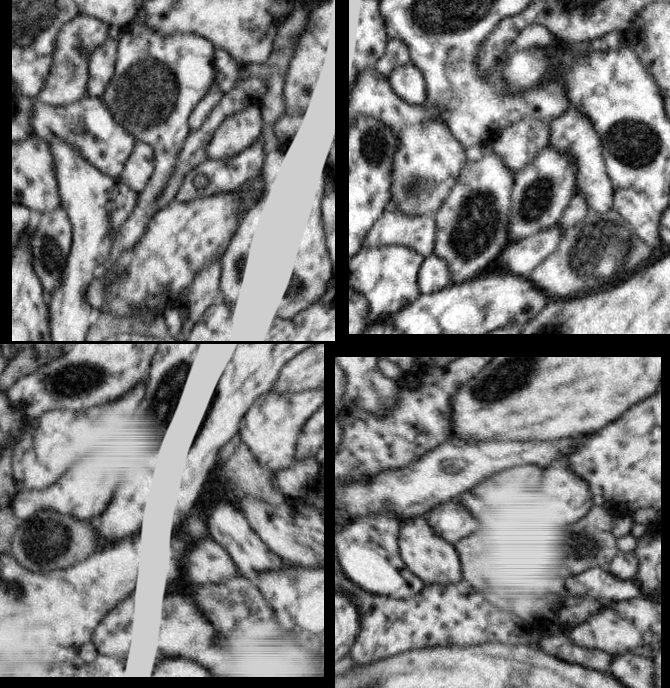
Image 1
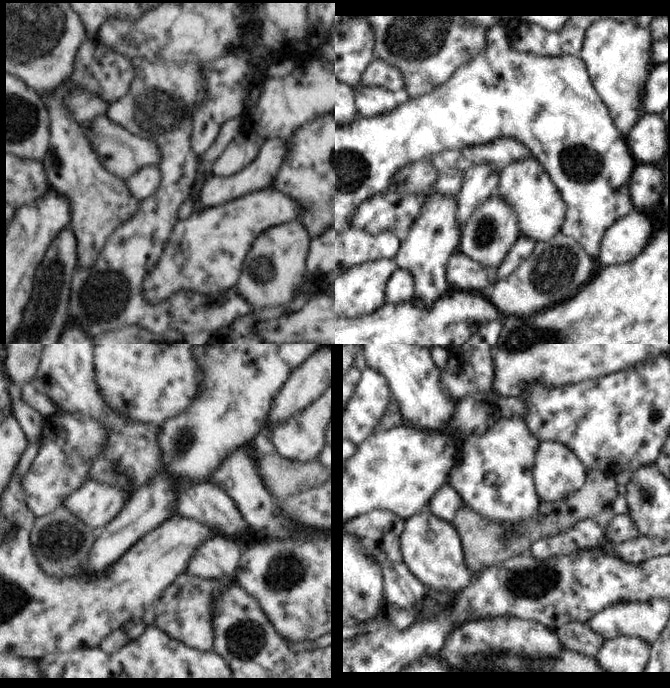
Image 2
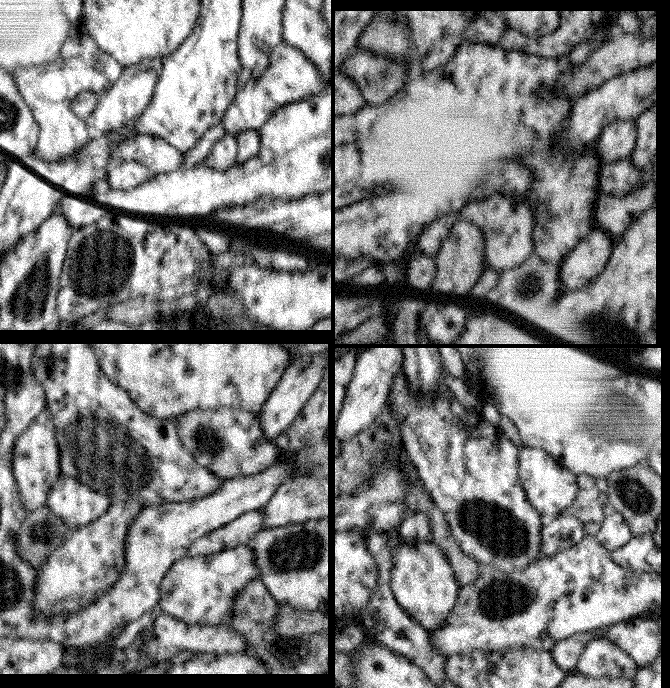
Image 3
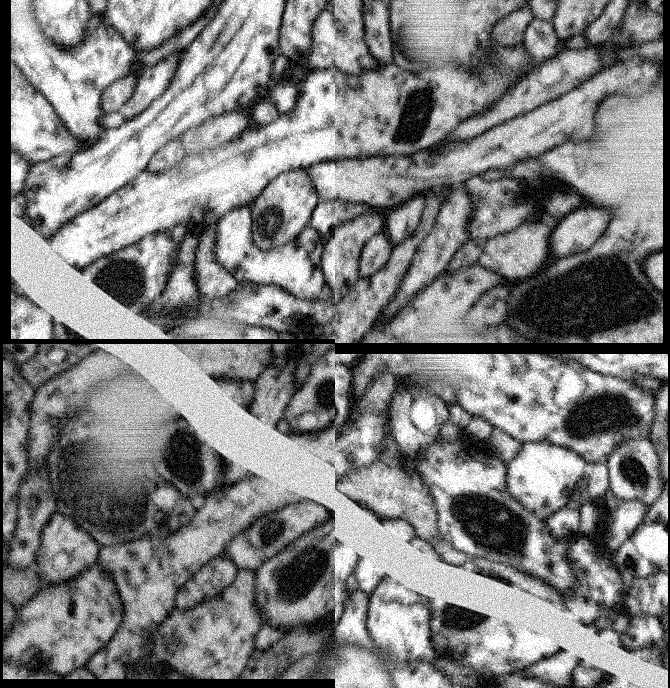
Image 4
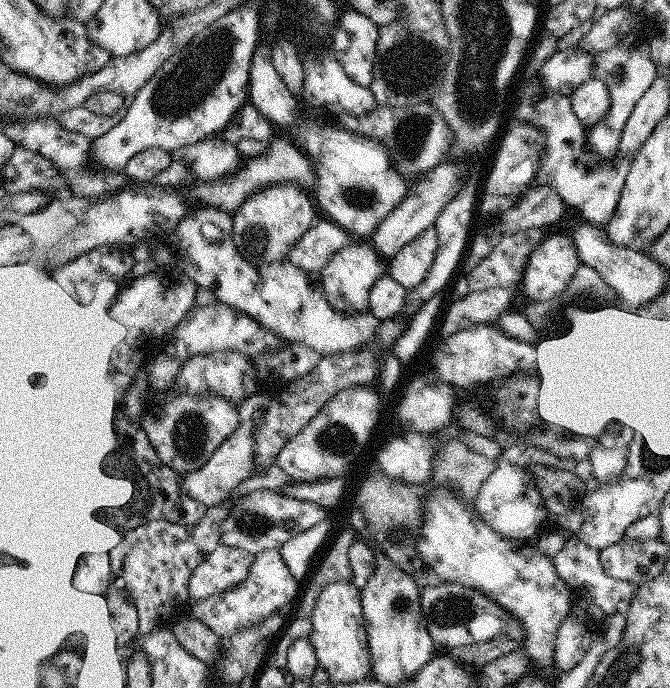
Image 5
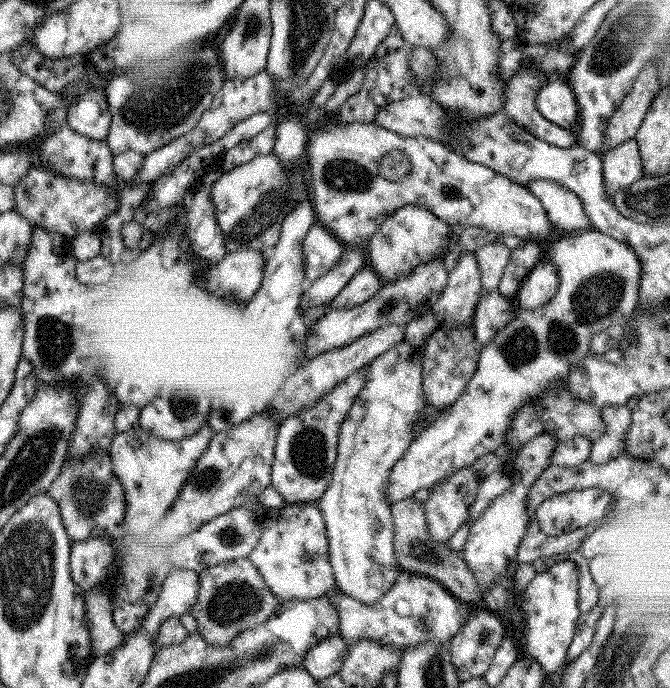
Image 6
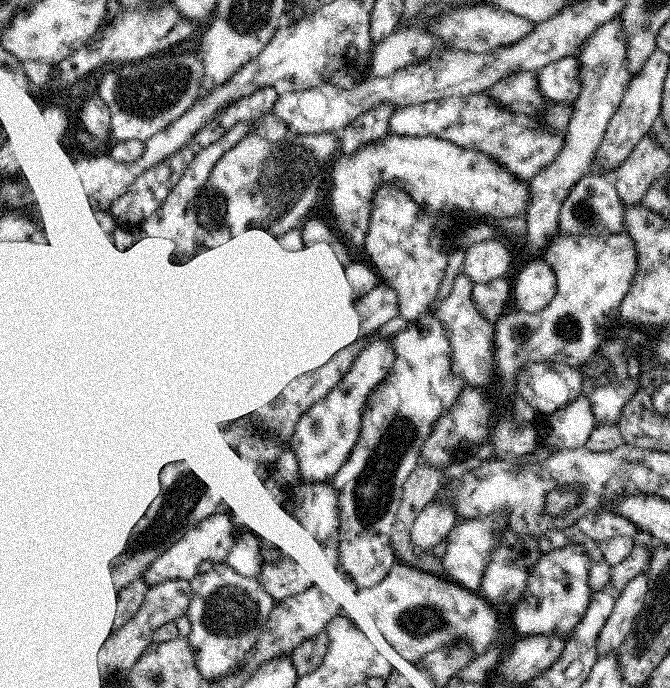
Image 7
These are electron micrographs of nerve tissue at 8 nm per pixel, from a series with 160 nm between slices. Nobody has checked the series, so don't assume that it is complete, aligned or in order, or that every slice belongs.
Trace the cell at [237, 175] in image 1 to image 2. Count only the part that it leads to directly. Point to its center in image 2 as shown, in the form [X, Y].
[218, 191]

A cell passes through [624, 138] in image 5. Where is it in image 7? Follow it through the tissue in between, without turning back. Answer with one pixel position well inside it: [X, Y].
[648, 162]

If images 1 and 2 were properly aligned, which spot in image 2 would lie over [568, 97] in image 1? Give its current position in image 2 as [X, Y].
[530, 117]

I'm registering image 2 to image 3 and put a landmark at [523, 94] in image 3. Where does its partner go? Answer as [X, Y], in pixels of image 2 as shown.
[540, 90]

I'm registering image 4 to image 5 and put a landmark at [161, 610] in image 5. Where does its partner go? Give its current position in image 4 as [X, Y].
[136, 631]

